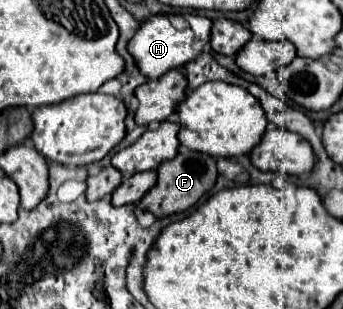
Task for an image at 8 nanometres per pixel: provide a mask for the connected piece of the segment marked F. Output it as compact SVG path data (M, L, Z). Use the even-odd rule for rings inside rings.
M187 152L187 154L177 154L169 162L161 162L157 168L157 184L141 198L141 208L153 212L157 218L171 216L175 212L185 212L191 206L199 202L199 198L209 192L217 180L217 166L215 158L209 154L197 154L197 152Z

